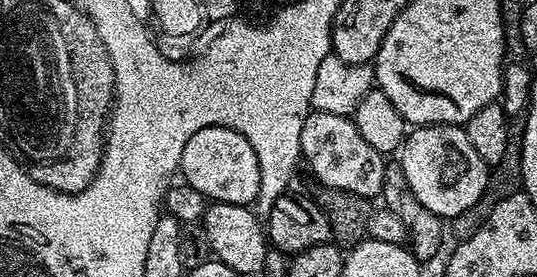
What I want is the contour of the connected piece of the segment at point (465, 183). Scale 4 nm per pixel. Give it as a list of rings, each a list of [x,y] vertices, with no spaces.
[[[463,126],[414,127],[403,140],[397,164],[405,172],[413,196],[417,196],[429,212],[444,220],[453,220],[461,212],[473,208],[473,204],[481,200],[489,177],[489,167],[477,156],[473,144],[469,144]]]

